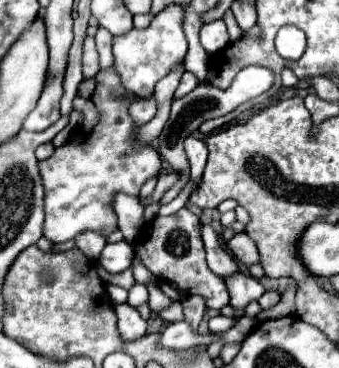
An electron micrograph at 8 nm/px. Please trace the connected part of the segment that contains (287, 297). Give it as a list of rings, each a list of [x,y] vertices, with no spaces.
[[[290,285],[286,287],[286,291],[282,293],[280,301],[270,307],[270,309],[264,309],[258,313],[258,319],[264,321],[264,319],[278,319],[278,317],[288,317],[288,315],[294,315],[294,295],[296,295],[296,287]]]

